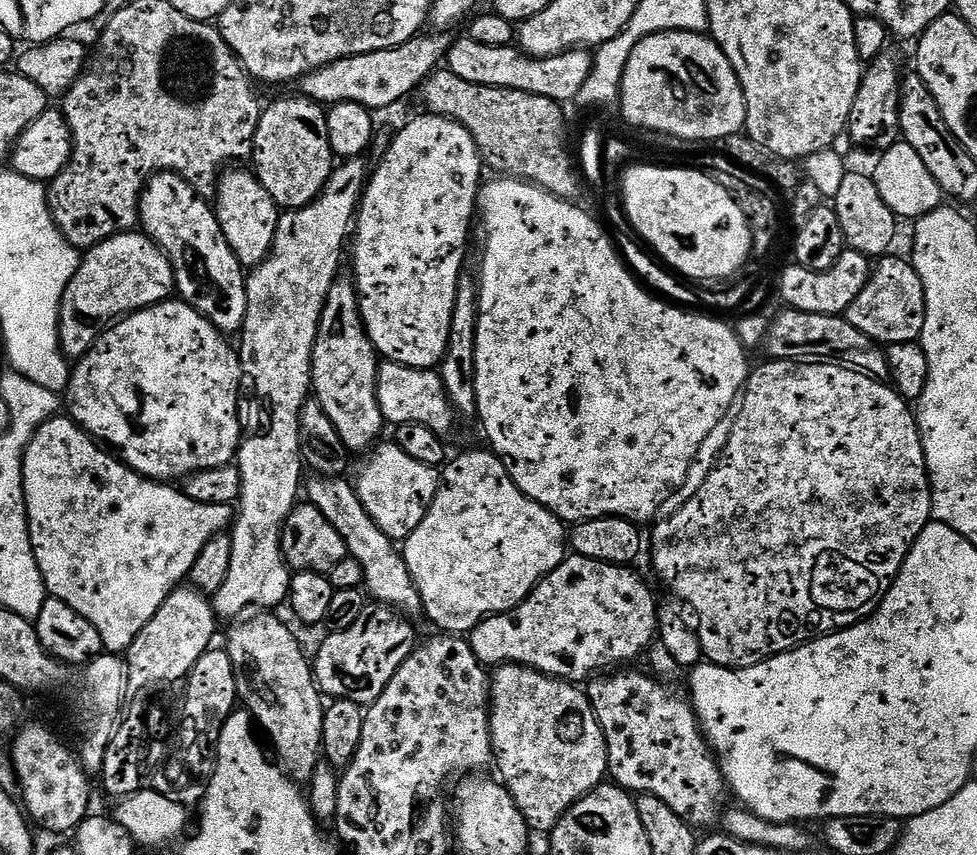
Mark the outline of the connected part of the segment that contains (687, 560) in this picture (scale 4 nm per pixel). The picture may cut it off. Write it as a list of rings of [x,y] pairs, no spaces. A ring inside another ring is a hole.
[[[768,360],[757,372],[755,369],[749,375],[735,416],[732,433],[724,444],[724,453],[716,469],[701,482],[700,488],[698,484],[692,497],[684,501],[678,511],[655,521],[652,564],[657,574],[677,592],[673,593],[692,609],[698,621],[703,659],[722,668],[749,668],[751,664],[787,652],[797,644],[806,644],[818,636],[848,628],[857,620],[872,615],[876,611],[877,601],[900,573],[912,543],[932,520],[932,487],[928,485],[920,431],[909,401],[885,381],[875,380],[873,376],[843,363]]]

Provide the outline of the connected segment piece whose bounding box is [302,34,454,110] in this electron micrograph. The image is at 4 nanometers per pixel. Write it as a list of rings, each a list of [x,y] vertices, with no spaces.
[[[421,34],[398,48],[387,48],[370,54],[347,56],[335,60],[325,68],[315,68],[303,77],[303,95],[309,100],[316,101],[321,106],[331,106],[342,102],[358,102],[369,110],[388,108],[391,104],[399,102],[403,96],[408,96],[412,91],[419,89],[424,81],[437,71],[436,64],[445,59],[446,53],[452,47],[453,37],[448,34]]]

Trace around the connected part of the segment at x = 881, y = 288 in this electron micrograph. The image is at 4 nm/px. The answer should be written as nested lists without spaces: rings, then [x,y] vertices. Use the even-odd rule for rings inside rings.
[[[885,254],[875,261],[872,276],[866,282],[862,294],[850,302],[846,319],[854,330],[862,330],[881,346],[910,344],[919,341],[922,326],[926,322],[926,294],[922,278],[907,259]]]

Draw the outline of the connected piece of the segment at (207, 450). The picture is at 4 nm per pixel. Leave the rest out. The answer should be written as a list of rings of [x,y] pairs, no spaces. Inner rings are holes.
[[[169,298],[152,304],[149,308],[140,308],[137,312],[130,312],[127,316],[117,320],[115,324],[105,328],[94,342],[91,350],[75,361],[72,377],[68,379],[66,389],[67,415],[75,420],[93,440],[107,446],[139,476],[147,476],[149,480],[180,482],[194,472],[201,472],[207,468],[217,468],[223,464],[231,464],[237,459],[242,443],[242,435],[240,436],[242,369],[237,349],[233,345],[231,348],[228,345],[228,340],[229,337],[225,333],[219,332],[201,312],[194,310],[194,306],[190,306],[179,298]]]

